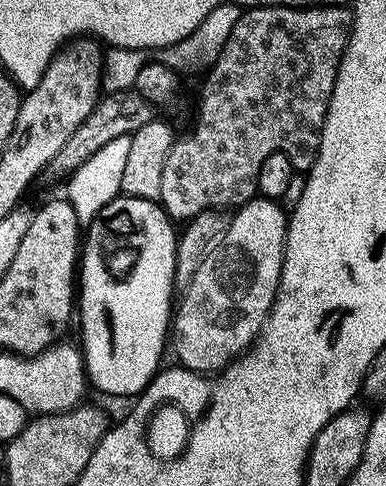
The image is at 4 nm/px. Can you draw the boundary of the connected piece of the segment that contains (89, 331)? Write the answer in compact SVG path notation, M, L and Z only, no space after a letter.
M119 195L95 215L85 230L84 244L80 249L80 348L86 358L89 384L110 397L133 398L141 394L163 364L162 352L168 349L172 310L176 305L174 268L178 243L173 227L171 218L166 216L165 209L157 200Z

